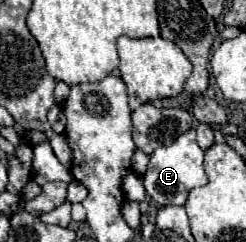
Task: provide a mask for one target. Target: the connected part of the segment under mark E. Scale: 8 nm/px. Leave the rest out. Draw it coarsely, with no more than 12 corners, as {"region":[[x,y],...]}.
{"region":[[196,130],[160,146],[144,178],[160,206],[184,206],[204,186]]}

